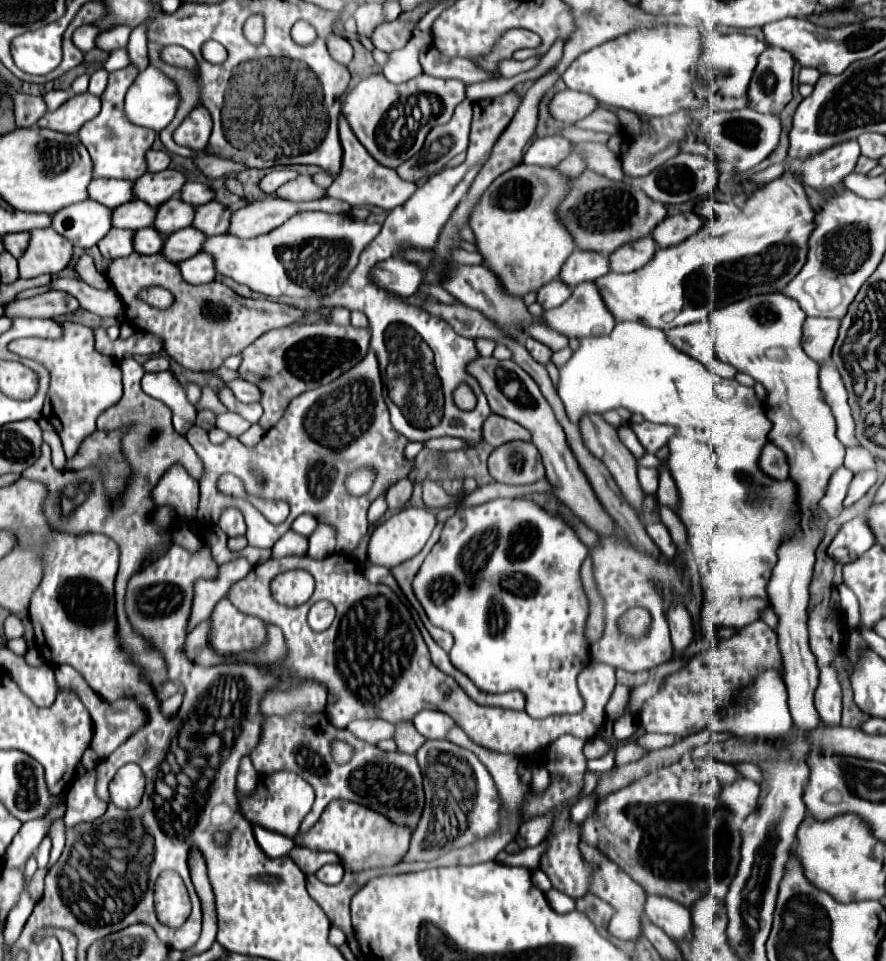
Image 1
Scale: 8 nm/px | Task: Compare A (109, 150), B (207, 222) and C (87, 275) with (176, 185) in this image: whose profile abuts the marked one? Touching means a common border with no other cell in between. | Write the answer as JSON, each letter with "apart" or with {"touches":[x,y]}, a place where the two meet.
{"A":{"touches":[140,177]},"B":"apart","C":"apart"}

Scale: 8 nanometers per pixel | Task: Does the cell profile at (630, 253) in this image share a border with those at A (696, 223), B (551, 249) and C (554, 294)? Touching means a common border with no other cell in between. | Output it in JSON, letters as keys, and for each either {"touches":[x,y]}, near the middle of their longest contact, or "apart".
{"A":{"touches":[656,240]},"B":"apart","C":"apart"}

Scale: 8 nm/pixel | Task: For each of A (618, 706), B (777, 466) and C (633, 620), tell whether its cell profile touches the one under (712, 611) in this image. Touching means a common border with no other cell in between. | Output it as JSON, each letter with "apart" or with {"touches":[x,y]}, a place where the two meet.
{"A":"apart","B":{"touches":[767,472]},"C":"apart"}

